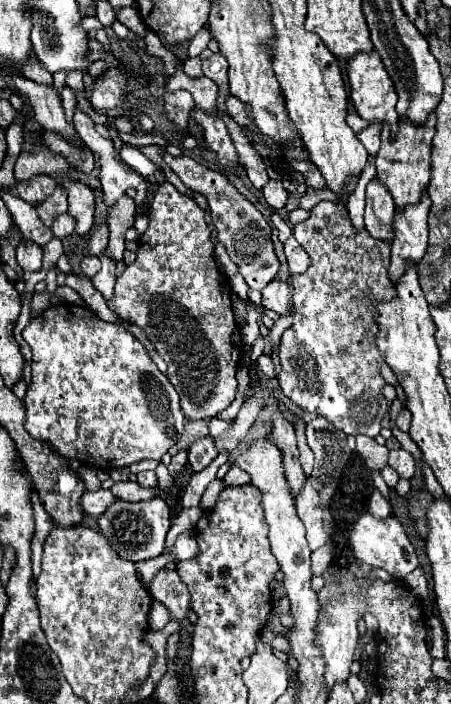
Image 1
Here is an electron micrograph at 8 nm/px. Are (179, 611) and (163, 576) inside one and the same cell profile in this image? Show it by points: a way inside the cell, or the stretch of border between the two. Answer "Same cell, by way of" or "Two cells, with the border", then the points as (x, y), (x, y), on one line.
Same cell, by way of (178, 611)

